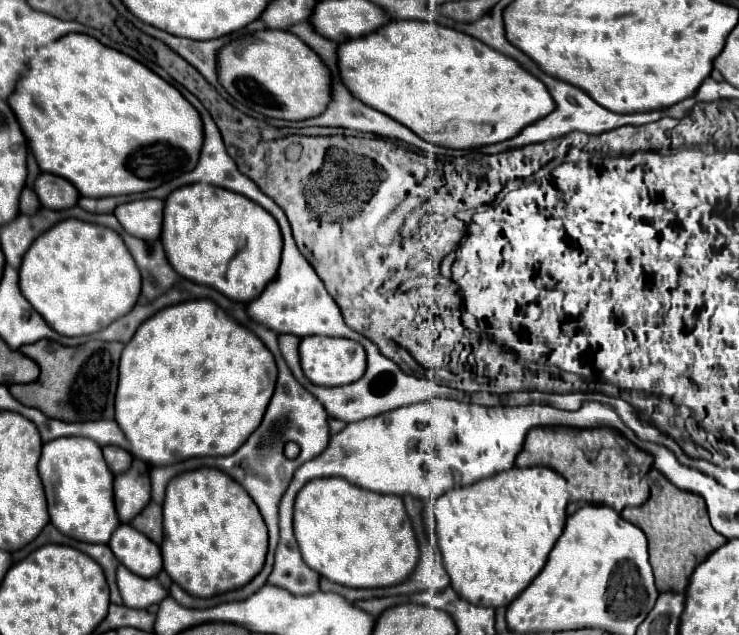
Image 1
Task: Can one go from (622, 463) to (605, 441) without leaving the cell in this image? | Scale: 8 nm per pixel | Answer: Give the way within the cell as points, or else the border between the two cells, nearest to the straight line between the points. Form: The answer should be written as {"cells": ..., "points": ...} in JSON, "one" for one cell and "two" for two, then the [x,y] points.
{"cells":"one","points":[[617,447]]}

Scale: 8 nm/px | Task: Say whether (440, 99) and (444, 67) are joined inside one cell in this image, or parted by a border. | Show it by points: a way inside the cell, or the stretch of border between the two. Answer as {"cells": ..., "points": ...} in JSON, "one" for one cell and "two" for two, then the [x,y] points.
{"cells":"one","points":[[437,73]]}

